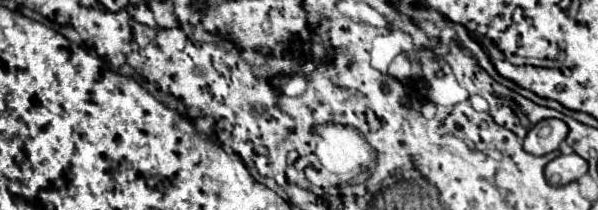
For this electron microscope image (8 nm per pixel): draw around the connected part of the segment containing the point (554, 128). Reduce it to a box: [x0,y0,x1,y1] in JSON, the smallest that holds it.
[523,119,569,155]

